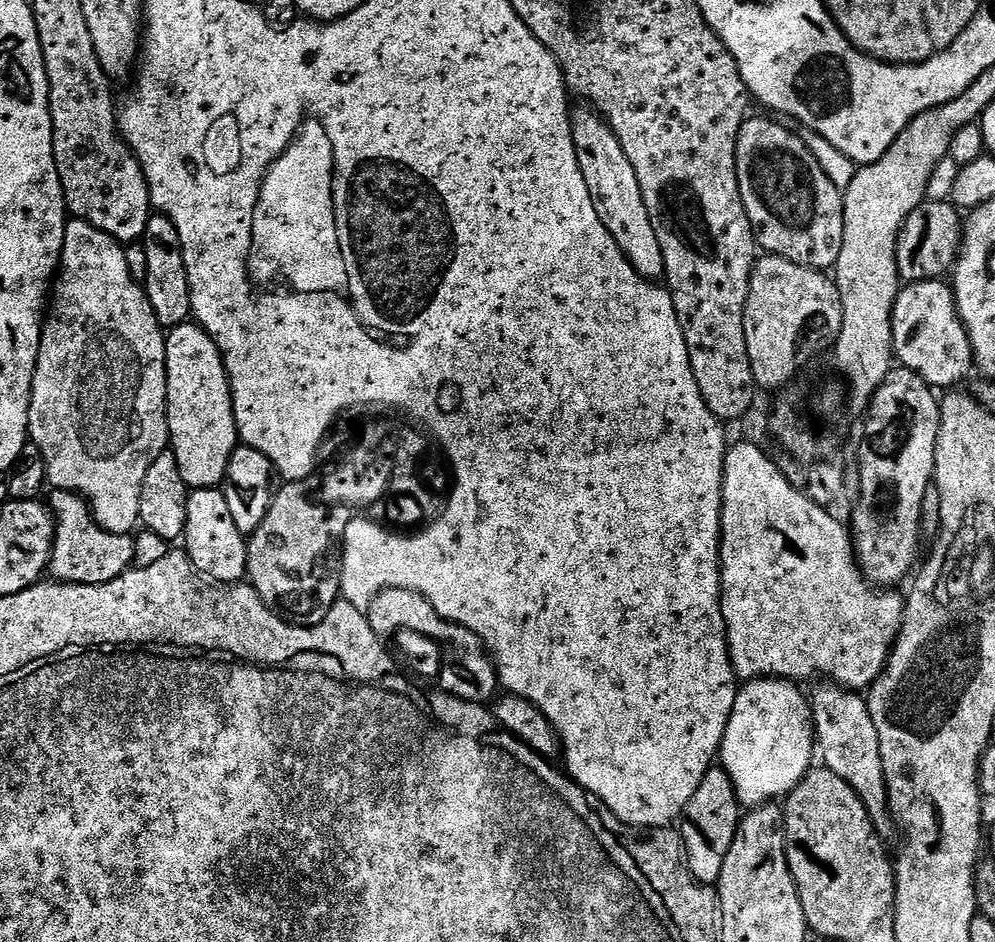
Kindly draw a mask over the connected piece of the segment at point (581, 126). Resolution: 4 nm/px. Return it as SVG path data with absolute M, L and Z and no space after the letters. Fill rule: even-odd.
M573 111L570 119L572 121L572 141L576 151L576 161L580 167L582 178L586 182L586 190L590 190L590 202L594 202L594 214L598 214L602 226L606 226L610 238L614 238L614 242L620 247L620 253L628 260L628 265L638 275L643 276L645 280L649 282L659 281L664 274L664 256L661 254L653 227L650 226L646 202L642 198L642 186L638 186L638 174L634 174L634 166L630 166L630 162L612 129L593 111L587 111Z

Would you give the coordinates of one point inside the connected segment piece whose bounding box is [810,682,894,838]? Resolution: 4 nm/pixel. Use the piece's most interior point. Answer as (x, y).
(844, 734)

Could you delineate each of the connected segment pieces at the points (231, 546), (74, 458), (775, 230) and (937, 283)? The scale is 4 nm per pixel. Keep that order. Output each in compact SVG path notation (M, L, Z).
M220 488L189 491L182 548L197 573L217 585L239 584L245 579L248 571L246 537L240 533L238 526L234 526L230 506L226 506L226 498Z
M69 219L64 226L64 249L60 255L60 266L54 277L54 287L50 292L50 307L46 312L40 330L40 345L36 369L32 375L32 397L28 407L28 438L31 447L42 458L44 475L53 489L61 492L72 492L83 497L92 510L96 525L110 534L129 535L132 527L140 524L140 499L142 498L142 482L146 478L146 470L154 463L154 458L169 447L168 442L168 379L166 378L166 339L165 329L156 320L154 310L143 287L133 280L128 269L128 254L119 240L110 234L90 226L85 220Z
M745 119L744 125L740 127L740 133L736 139L736 181L740 187L740 201L744 207L744 213L748 216L748 222L752 225L752 230L756 238L757 245L767 255L781 256L798 266L832 270L838 262L838 254L842 250L842 234L844 233L844 197L841 189L836 189L836 184L831 175L823 172L820 164L815 160L814 154L810 152L799 135L797 137L788 128L783 128L780 124L775 124L772 120L752 120Z
M943 279L901 287L892 310L892 344L899 367L908 368L933 390L952 390L974 368L972 347L956 313L952 289Z

